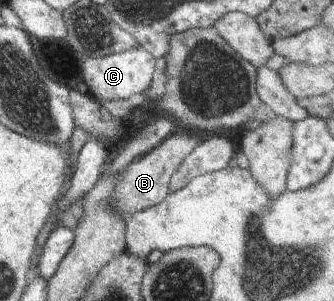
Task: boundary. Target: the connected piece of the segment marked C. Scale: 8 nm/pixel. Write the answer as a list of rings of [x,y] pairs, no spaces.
[[[141,46],[124,52],[118,52],[110,56],[89,58],[82,63],[84,83],[88,86],[88,94],[99,102],[128,99],[133,95],[144,94],[150,87],[156,59]]]

